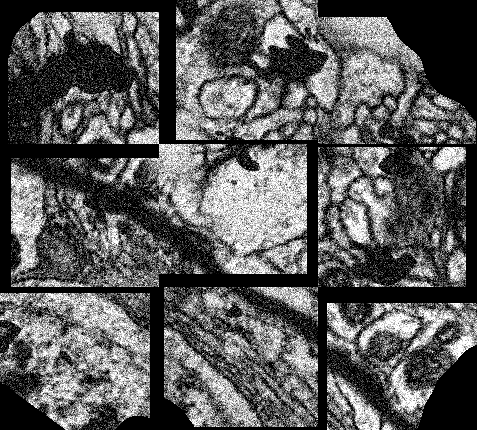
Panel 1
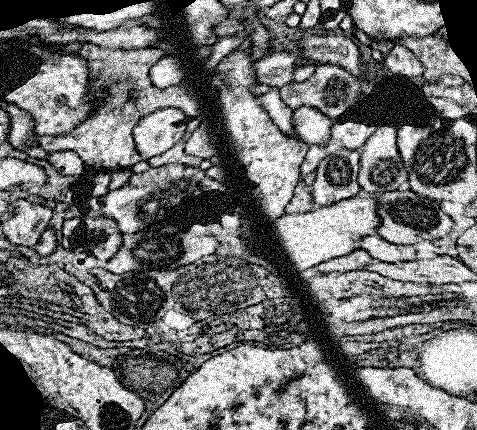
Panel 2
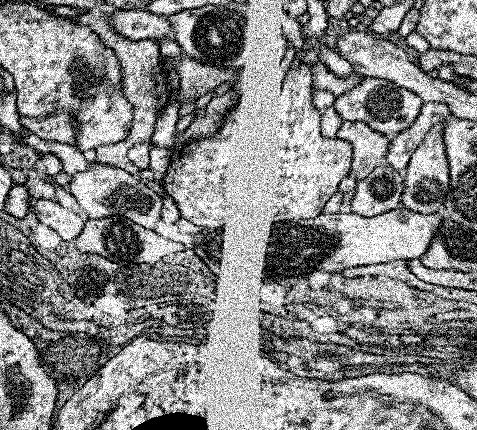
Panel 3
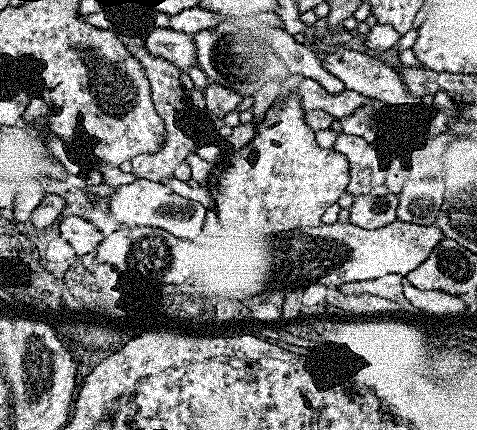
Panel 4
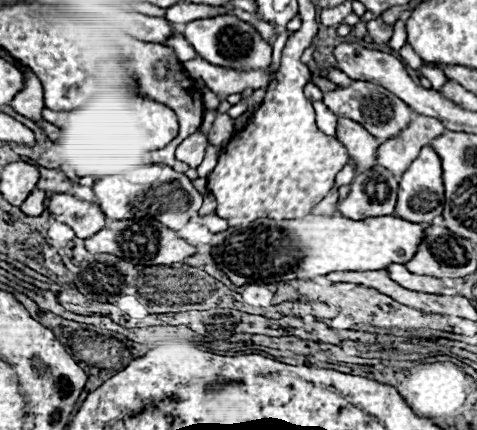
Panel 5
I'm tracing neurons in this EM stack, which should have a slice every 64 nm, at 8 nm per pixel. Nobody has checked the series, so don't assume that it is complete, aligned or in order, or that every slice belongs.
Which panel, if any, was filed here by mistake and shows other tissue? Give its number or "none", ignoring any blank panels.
none

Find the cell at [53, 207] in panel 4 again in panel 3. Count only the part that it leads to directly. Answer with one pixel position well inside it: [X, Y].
[19, 203]

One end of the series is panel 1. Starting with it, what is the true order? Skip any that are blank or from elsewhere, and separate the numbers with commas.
1, 2, 5, 3, 4

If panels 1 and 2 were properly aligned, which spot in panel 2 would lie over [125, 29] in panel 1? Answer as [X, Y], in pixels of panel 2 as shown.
[28, 151]

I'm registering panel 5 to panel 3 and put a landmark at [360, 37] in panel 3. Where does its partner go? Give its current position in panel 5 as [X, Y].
[352, 44]

